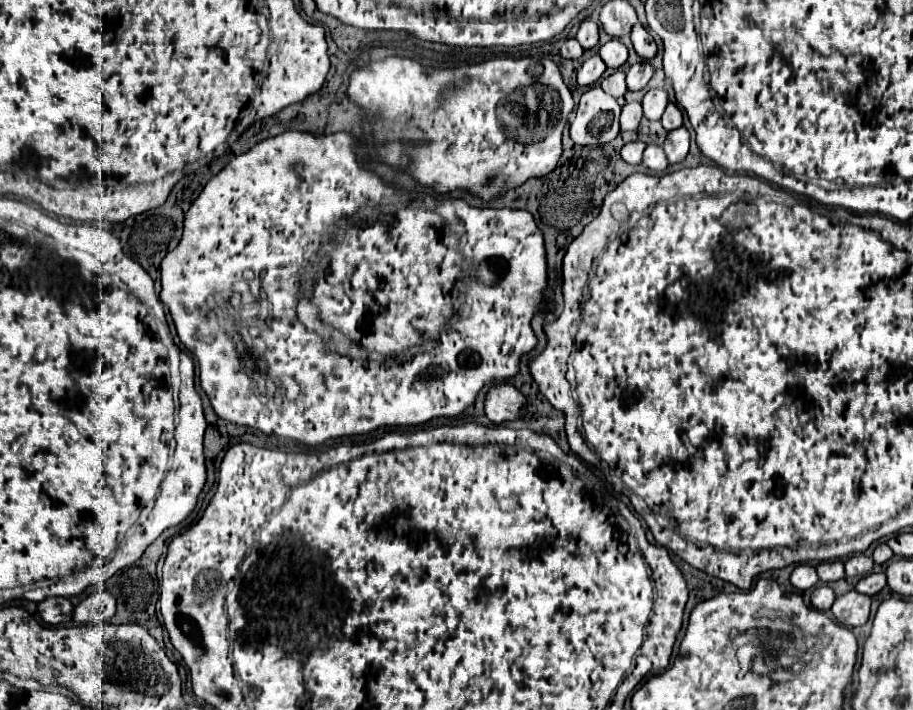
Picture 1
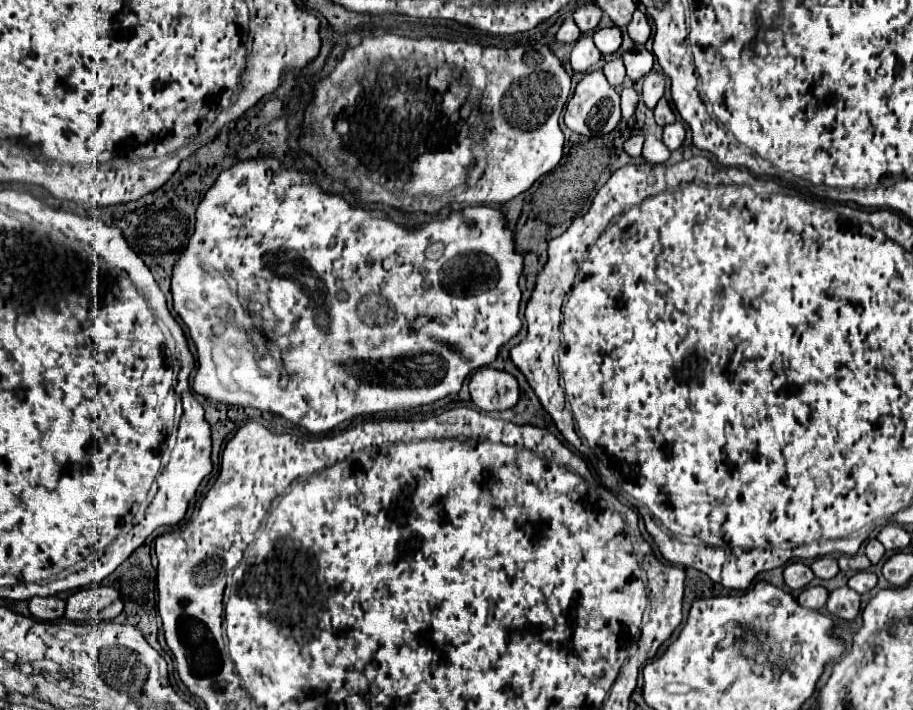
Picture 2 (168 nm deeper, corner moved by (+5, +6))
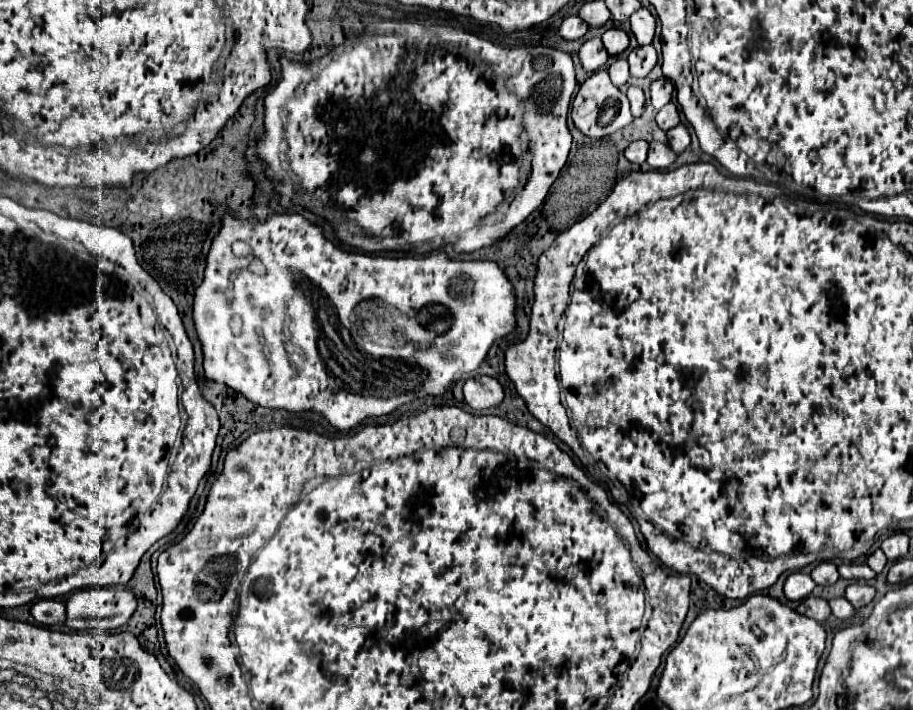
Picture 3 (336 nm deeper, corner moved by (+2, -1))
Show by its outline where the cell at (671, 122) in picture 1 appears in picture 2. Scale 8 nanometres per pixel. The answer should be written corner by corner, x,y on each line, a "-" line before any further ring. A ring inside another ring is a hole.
660,99
660,101
658,101
658,105
654,107
654,117
656,117
656,123
658,123
660,127
670,125
670,123
674,123
674,121
676,121
674,111
670,109
670,105
668,105
668,101
666,101
666,99

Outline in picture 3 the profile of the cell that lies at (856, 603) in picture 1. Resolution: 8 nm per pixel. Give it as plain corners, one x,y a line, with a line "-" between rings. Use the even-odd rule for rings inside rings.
833,598
833,600
829,600
829,606
831,606
831,612
833,612
833,616
835,618
839,618
839,620
847,620
847,618
851,618
851,616
855,616
855,608
853,608
853,604
847,600
847,598

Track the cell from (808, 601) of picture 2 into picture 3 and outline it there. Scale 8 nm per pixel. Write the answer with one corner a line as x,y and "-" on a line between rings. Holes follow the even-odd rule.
813,596
805,598
805,600
797,606
797,612
803,614
803,616
807,616
807,618
813,618
813,620
817,620
817,622
827,620
827,616
831,614
827,600
823,600
823,598
813,598

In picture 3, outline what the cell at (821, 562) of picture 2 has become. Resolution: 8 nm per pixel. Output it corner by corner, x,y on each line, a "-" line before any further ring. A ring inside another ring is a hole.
821,562
821,564
817,564
817,566
813,568
813,572
811,572
811,578
813,578
817,584
821,584
821,586
825,586
825,584
835,584
837,578
839,578
837,564
835,564
835,562

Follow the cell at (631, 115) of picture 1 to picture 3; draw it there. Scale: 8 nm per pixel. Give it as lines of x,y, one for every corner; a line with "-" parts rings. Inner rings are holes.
629,86
629,90
627,90
627,98
629,98
629,102
631,102
631,114
633,114
635,118
639,118
641,112
643,112
643,106
645,106
643,90
637,88
637,86

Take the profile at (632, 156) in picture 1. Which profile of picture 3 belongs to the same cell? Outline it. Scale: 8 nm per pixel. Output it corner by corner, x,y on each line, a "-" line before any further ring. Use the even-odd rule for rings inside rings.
635,140
631,142
627,148
625,148
625,158
633,164
639,164
643,166
645,160
647,160
647,150
649,150
649,142
645,140

